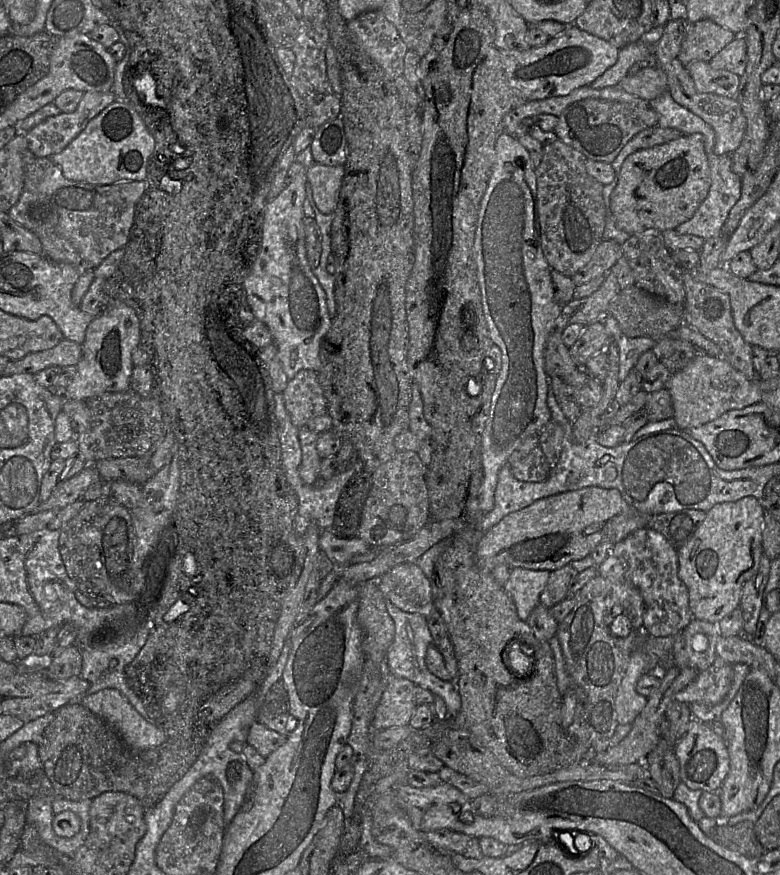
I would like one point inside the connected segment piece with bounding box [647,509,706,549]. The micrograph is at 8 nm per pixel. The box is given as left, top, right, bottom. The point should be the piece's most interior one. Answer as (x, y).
(678, 527)

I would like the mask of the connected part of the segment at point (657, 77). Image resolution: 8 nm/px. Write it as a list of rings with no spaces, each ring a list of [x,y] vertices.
[[[660,66],[647,67],[641,69],[635,75],[628,75],[619,83],[619,86],[631,95],[634,95],[644,101],[651,101],[667,91],[667,76]]]

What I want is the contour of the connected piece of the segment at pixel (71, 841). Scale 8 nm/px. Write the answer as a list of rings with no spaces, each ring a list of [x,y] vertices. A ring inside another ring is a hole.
[[[41,786],[37,795],[27,801],[26,822],[36,828],[40,838],[47,845],[72,857],[89,834],[91,804],[92,799],[68,800],[57,796],[51,786]],[[67,810],[73,811],[81,819],[81,829],[70,838],[58,836],[52,826],[54,815]]]

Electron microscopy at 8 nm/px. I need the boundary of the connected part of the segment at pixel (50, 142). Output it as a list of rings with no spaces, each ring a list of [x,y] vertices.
[[[113,91],[85,92],[75,111],[51,116],[26,133],[18,134],[25,134],[28,149],[35,157],[50,158],[63,151],[91,119],[116,100]]]

